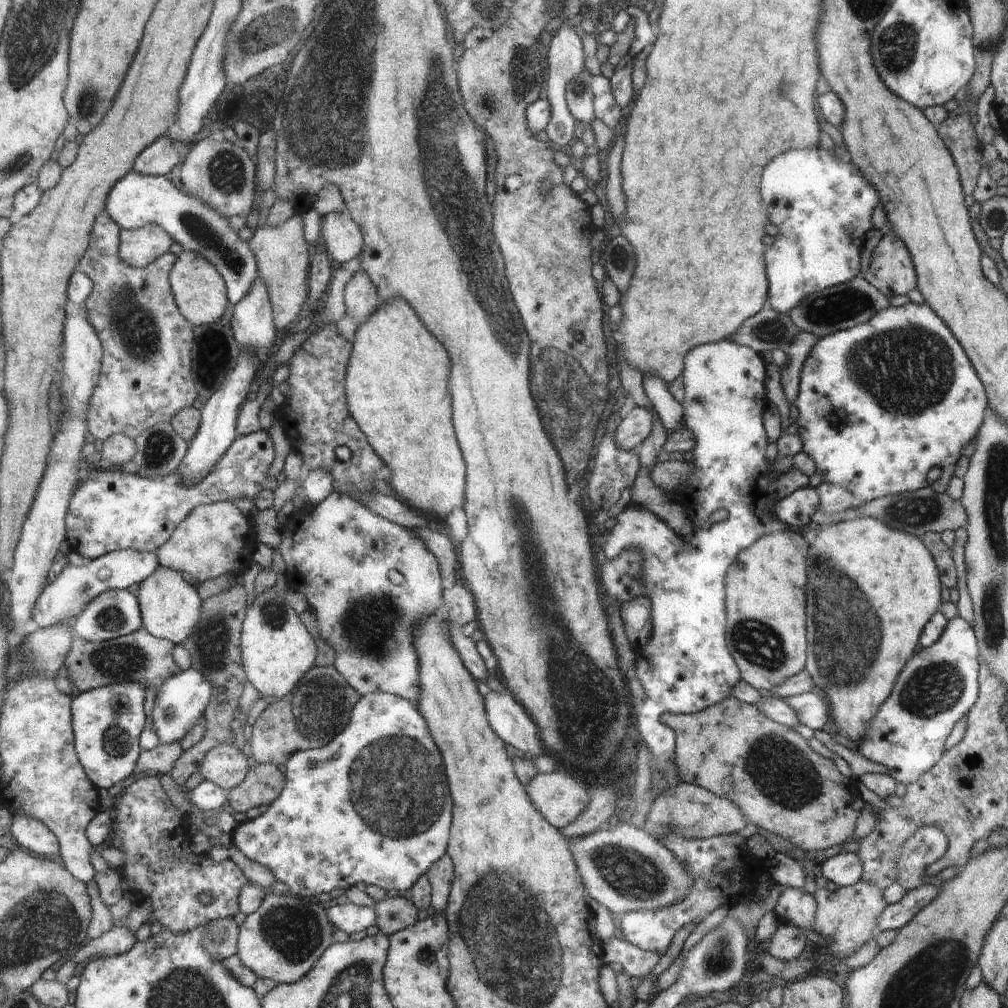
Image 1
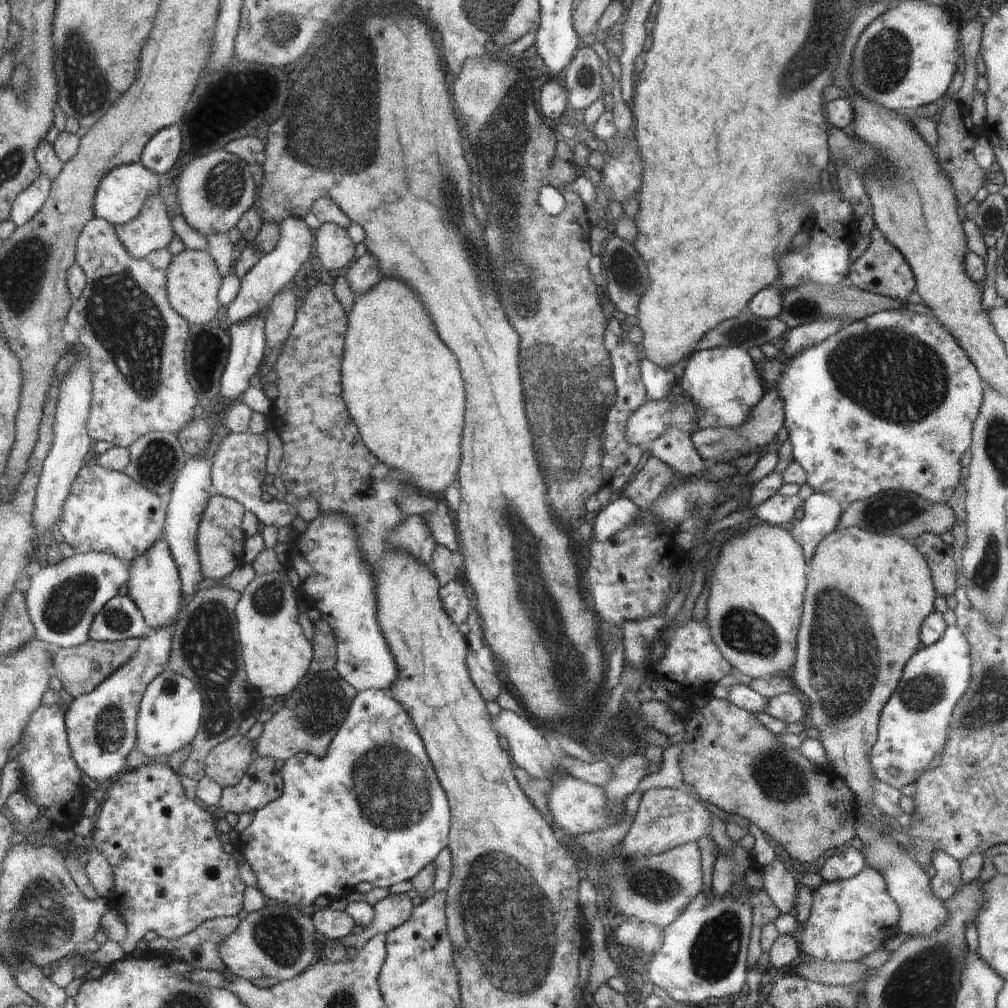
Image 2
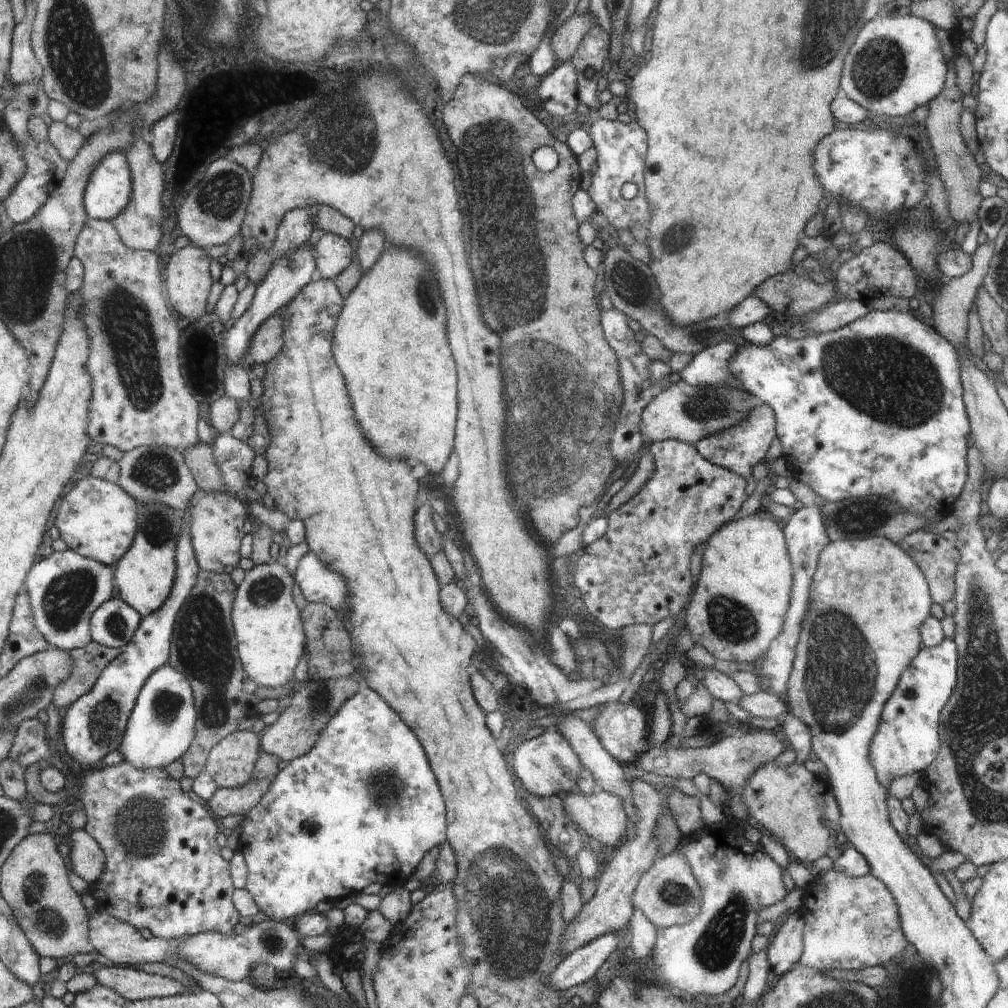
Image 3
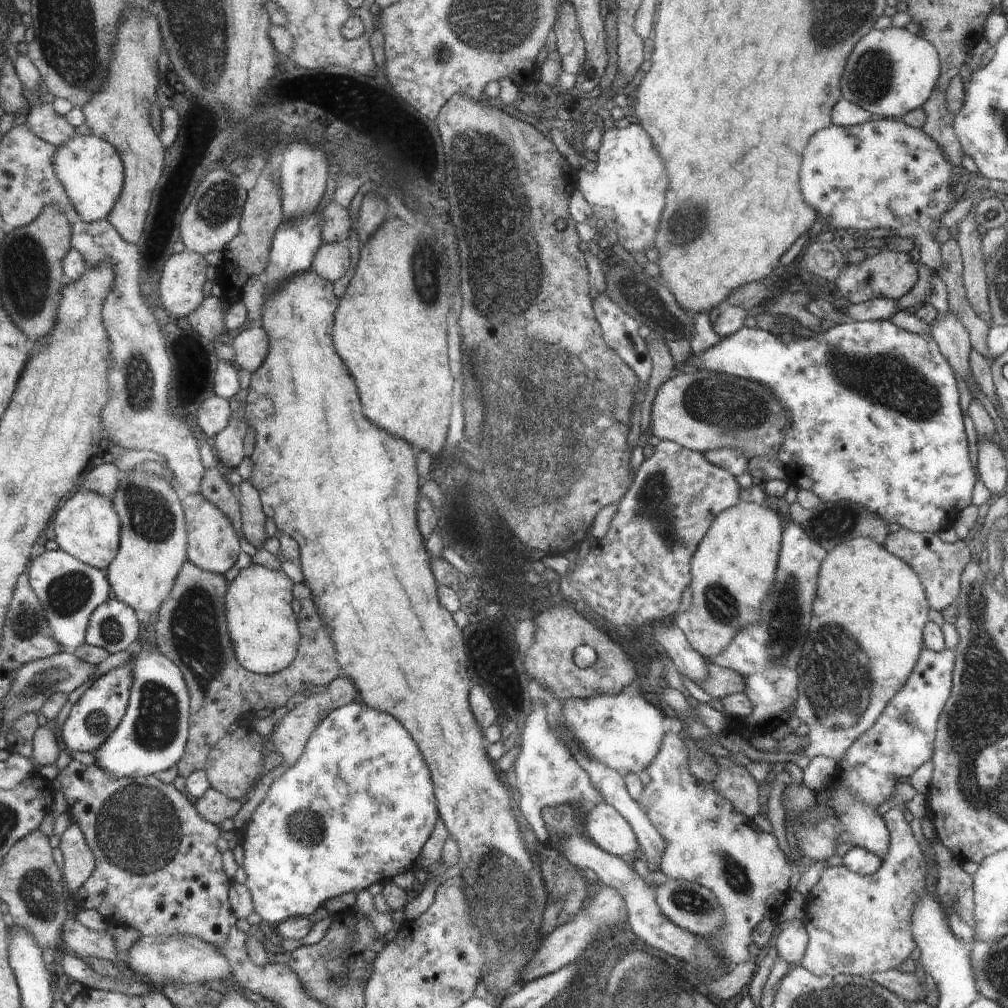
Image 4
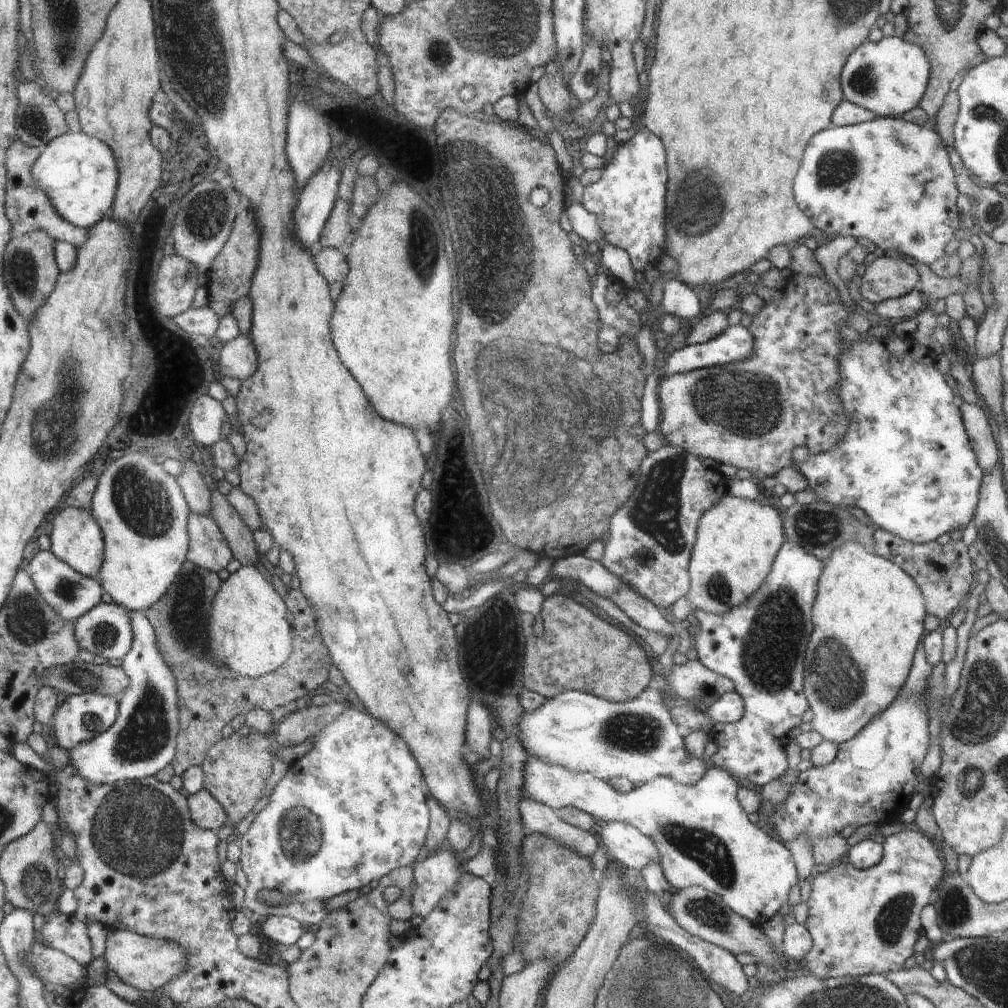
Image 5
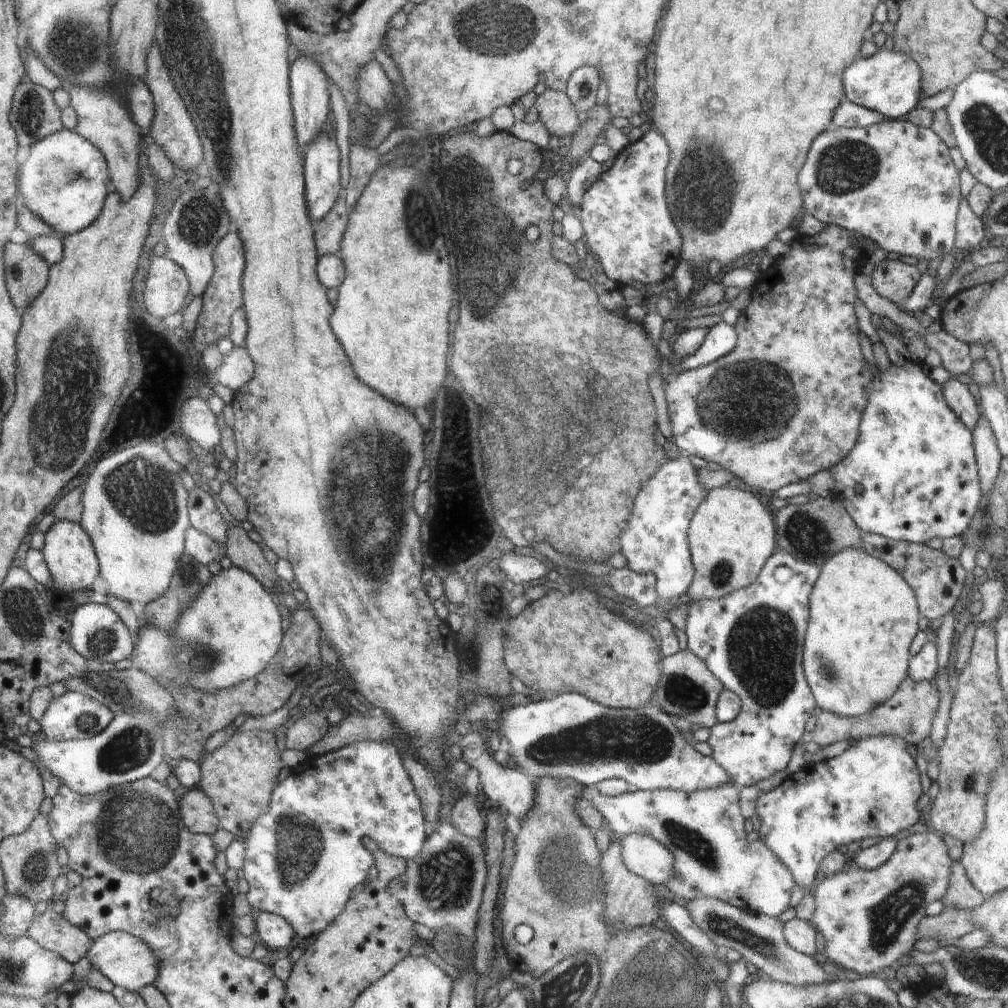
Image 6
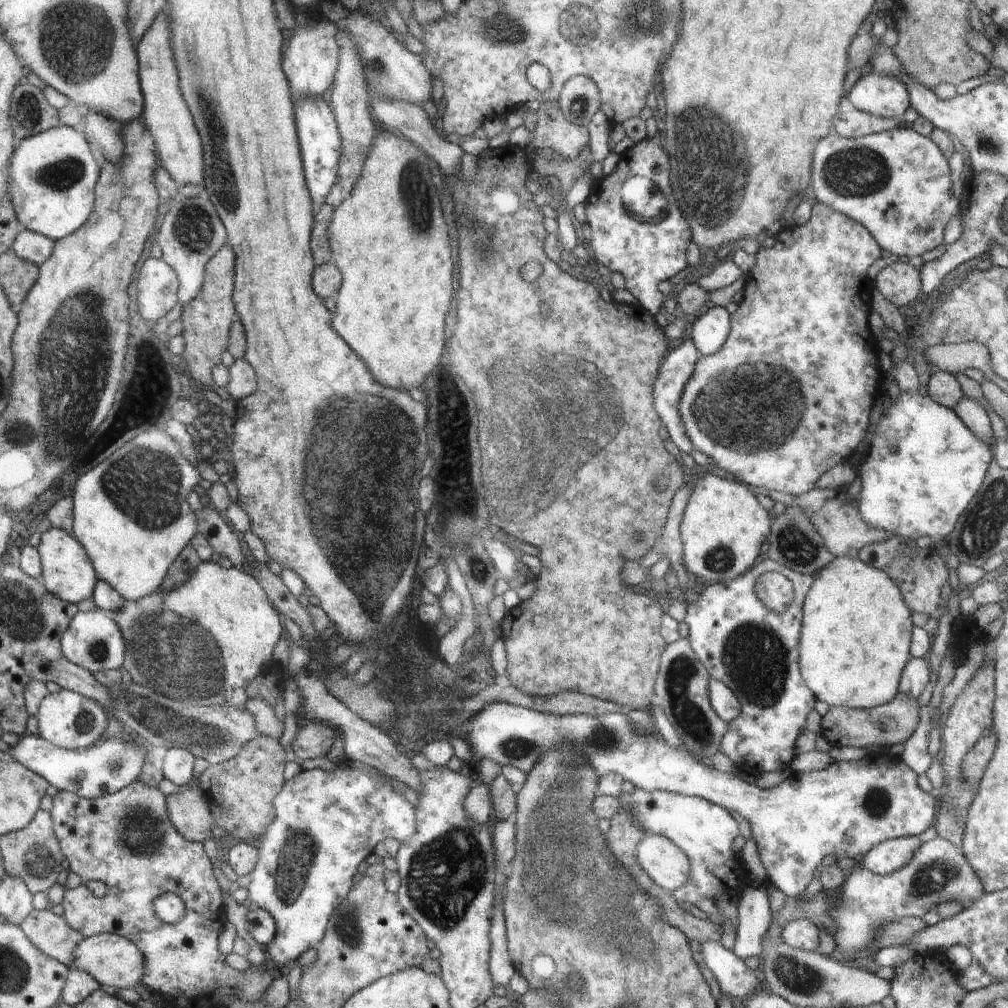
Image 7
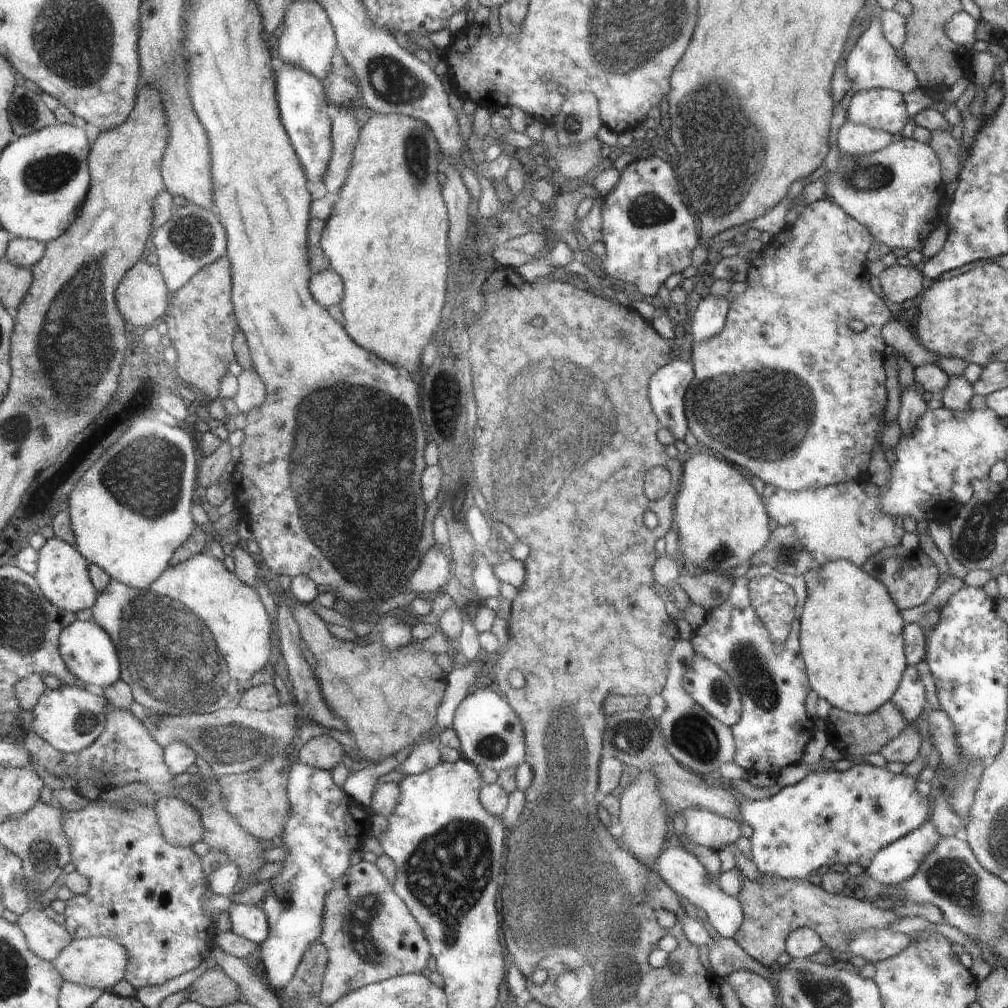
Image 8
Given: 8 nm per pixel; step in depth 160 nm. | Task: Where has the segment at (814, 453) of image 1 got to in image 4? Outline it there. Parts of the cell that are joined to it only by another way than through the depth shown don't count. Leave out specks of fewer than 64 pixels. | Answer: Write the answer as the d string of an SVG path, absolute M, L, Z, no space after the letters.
M889 319L835 325L821 334L796 337L788 344L770 331L743 327L685 363L695 369L760 382L774 392L792 420L777 456L794 488L814 492L822 503L858 502L890 526L896 524L922 533L938 532L942 524L952 526L958 512L936 510L966 508L976 484L954 372L940 352L930 334L906 332Z

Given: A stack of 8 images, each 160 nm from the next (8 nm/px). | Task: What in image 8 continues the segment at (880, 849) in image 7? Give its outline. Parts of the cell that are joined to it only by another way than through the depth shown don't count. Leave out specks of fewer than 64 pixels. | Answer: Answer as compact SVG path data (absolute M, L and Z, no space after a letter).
M928 820L912 833L880 850L865 874L886 886L909 881L918 874L923 862L926 862L926 856L938 846L942 838L934 823Z

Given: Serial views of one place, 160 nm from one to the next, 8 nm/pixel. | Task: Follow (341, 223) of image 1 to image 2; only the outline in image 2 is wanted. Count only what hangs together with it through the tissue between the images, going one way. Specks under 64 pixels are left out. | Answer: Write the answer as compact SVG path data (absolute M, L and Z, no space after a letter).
M324 222L318 228L317 234L317 246L318 257L320 264L332 274L336 274L336 268L340 273L340 268L346 268L350 264L350 260L354 258L354 242L350 240L346 228L340 226L340 224L333 224L332 222Z

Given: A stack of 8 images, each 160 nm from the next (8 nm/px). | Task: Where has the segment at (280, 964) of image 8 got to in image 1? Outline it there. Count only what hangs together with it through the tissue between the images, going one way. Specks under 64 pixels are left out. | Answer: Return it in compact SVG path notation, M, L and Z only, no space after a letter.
M376 691L361 696L351 710L351 717L346 728L340 734L337 734L326 746L298 751L285 762L286 786L284 792L281 793L276 802L273 802L272 806L268 807L264 814L255 819L248 819L247 822L237 823L237 827L231 834L232 844L236 845L246 858L254 860L262 866L268 866L274 878L278 882L284 882L290 888L288 893L299 897L324 898L336 888L347 890L354 887L354 884L358 884L358 882L367 885L376 884L378 888L382 888L386 892L388 890L396 890L396 892L410 890L432 864L447 854L447 844L450 840L448 832L452 828L452 824L450 824L452 798L448 792L444 762L442 762L440 752L438 752L438 748L436 748L436 744L434 744L434 740L426 728L424 718L418 712L418 707L415 704L392 693Z

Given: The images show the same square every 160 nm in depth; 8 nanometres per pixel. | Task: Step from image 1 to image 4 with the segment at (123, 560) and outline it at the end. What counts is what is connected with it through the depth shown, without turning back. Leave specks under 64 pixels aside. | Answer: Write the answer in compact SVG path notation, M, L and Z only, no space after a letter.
M59 549L47 550L33 560L28 573L34 590L45 606L54 638L66 647L67 652L77 653L87 643L88 628L94 612L110 601L113 589L108 571L86 564L80 558Z

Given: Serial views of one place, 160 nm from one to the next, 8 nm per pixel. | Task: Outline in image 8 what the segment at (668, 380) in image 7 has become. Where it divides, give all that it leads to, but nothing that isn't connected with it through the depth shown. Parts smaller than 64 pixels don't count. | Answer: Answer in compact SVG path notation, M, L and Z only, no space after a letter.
M680 357L658 369L649 382L649 401L653 410L676 440L683 440L688 429L685 396L693 378L692 362L688 357Z

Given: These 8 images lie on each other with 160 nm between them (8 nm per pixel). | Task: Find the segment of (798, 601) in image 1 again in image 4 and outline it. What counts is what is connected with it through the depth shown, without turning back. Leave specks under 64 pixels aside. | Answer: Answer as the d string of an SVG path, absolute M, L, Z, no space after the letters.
M738 502L714 522L706 542L698 546L698 554L694 554L694 586L690 586L692 602L672 623L700 656L716 658L742 628L752 626L760 618L762 602L776 572L782 537L780 522L772 508Z

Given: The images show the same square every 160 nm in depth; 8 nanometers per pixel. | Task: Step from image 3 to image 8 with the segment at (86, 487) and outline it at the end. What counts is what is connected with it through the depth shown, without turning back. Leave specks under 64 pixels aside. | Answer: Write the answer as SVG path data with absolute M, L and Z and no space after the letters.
M54 538L47 541L40 554L39 571L35 577L46 596L56 606L73 613L88 608L93 610L97 605L100 591L91 577L89 559L82 554L82 551L61 538Z

